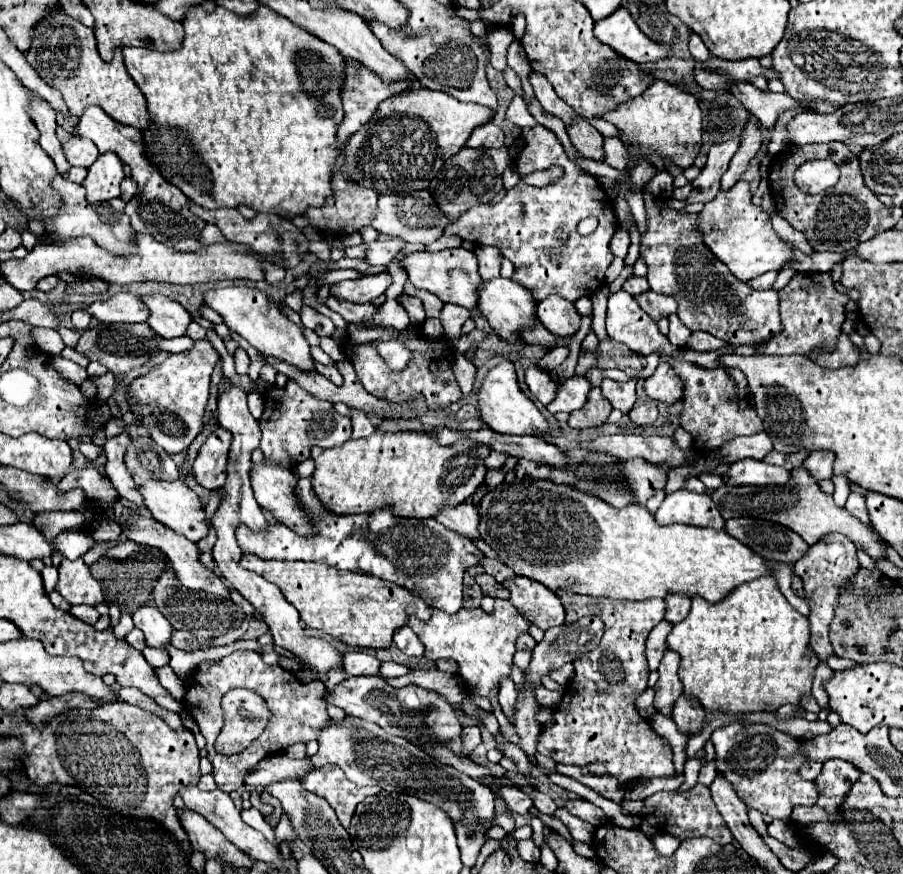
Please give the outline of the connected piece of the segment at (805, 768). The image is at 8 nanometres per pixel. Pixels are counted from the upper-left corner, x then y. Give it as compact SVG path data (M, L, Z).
M808 762L801 766L800 776L806 780L814 781L821 773L823 764L818 762Z

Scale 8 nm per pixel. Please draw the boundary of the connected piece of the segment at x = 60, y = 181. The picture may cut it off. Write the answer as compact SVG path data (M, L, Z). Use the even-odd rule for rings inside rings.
M58 175L54 179L54 187L56 191L62 195L62 209L60 209L60 215L52 221L52 231L58 233L60 237L90 237L94 239L94 243L114 255L132 255L136 251L136 245L134 245L134 239L136 239L136 233L130 225L130 219L120 213L120 211L114 211L108 203L94 203L90 205L86 201L86 191L82 185L76 185L68 179L64 179L62 175Z

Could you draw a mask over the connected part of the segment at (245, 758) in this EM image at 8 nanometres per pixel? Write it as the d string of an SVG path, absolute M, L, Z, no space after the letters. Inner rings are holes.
M234 651L234 653L226 655L222 661L218 661L214 667L206 667L202 663L200 667L196 667L196 671L190 677L184 679L184 687L186 687L186 697L184 697L186 709L192 713L202 735L206 737L208 759L214 765L212 775L216 779L218 789L222 789L224 793L232 793L238 787L242 787L244 775L252 767L256 767L256 763L260 763L264 757L276 755L294 743L308 743L308 741L316 739L320 727L324 727L324 723L328 723L328 719L330 719L328 711L326 711L326 701L322 697L324 683L320 683L320 681L300 683L292 671L286 671L280 665L266 665L262 661L262 657L254 651ZM236 687L246 687L246 689L252 689L258 695L262 695L272 711L272 719L268 721L266 731L246 751L226 757L226 755L216 753L214 741L222 729L220 701L230 689L236 689Z

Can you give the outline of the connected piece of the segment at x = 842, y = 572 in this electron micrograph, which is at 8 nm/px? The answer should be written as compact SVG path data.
M840 533L824 535L820 541L808 547L806 555L800 561L794 563L794 573L804 583L806 601L812 611L808 617L810 619L810 647L822 661L826 661L826 657L834 653L828 641L828 625L832 623L832 615L834 615L834 607L838 599L838 587L840 583L846 583L846 579L852 577L852 573L856 573L858 569L860 569L860 563L856 559L856 547L850 539L846 539Z

